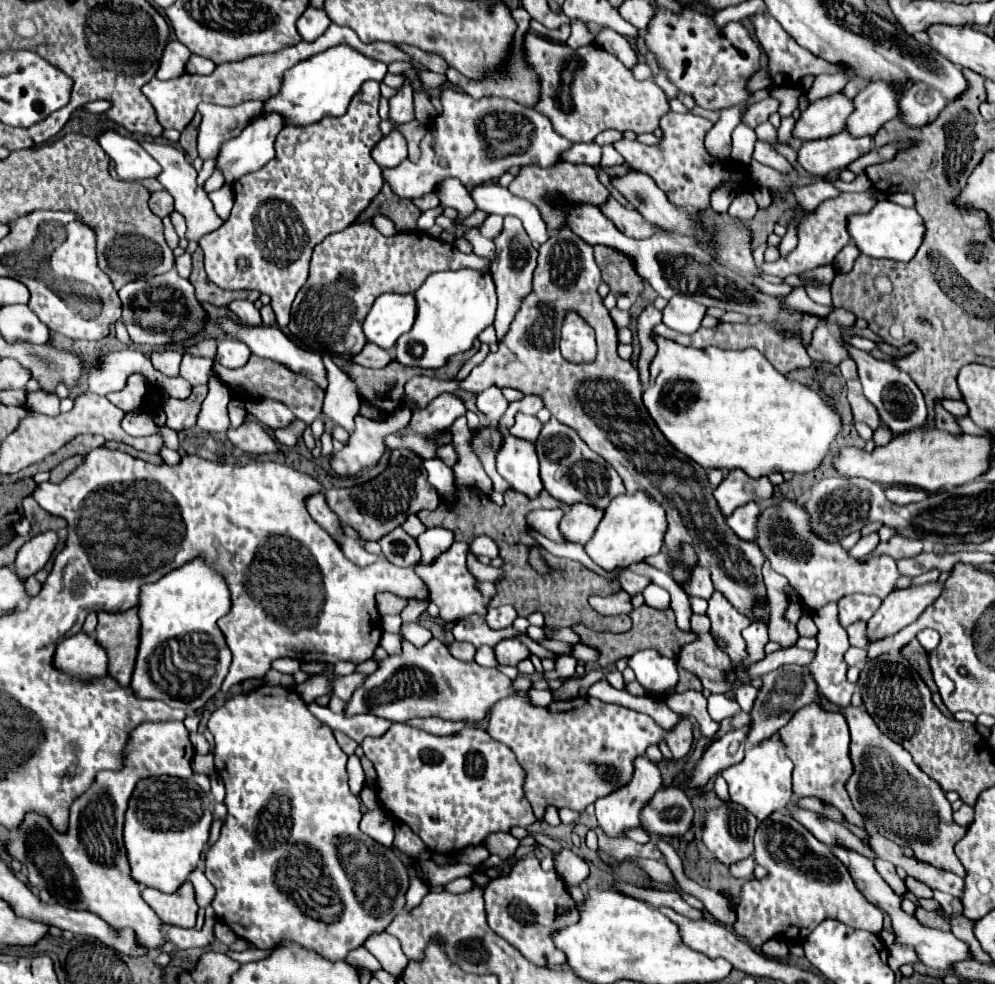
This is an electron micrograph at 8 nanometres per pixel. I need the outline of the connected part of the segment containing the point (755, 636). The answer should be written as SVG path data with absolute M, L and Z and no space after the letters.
M752 622L744 632L746 640L746 662L742 666L750 666L750 662L758 662L766 656L764 646L768 644L768 628L764 622Z

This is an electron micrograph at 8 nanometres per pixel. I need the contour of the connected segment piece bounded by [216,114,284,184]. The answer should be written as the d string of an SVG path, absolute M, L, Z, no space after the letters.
M268 114L262 118L256 118L254 122L250 122L242 134L238 138L232 138L230 142L224 142L220 146L220 152L216 156L216 168L224 174L226 184L236 182L238 178L242 178L242 174L254 172L258 168L262 168L266 162L270 162L274 158L274 140L276 134L284 128L284 120L278 114Z

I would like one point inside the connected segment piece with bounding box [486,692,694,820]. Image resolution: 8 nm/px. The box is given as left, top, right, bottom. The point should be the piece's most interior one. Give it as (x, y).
(574, 752)

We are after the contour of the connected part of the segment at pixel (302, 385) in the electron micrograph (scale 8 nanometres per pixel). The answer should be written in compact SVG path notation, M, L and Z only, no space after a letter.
M256 354L250 356L248 364L244 364L242 368L224 368L220 364L214 364L214 372L216 376L228 386L236 386L240 384L244 388L244 394L242 394L242 402L248 402L248 400L260 400L260 398L272 398L272 400L278 400L282 404L286 404L294 416L298 420L302 420L306 426L310 426L316 418L322 416L322 400L324 400L324 390L318 388L314 382L310 382L310 378L302 376L302 374L296 374L292 372L290 368L274 362L274 360L268 360L268 358L260 358Z

